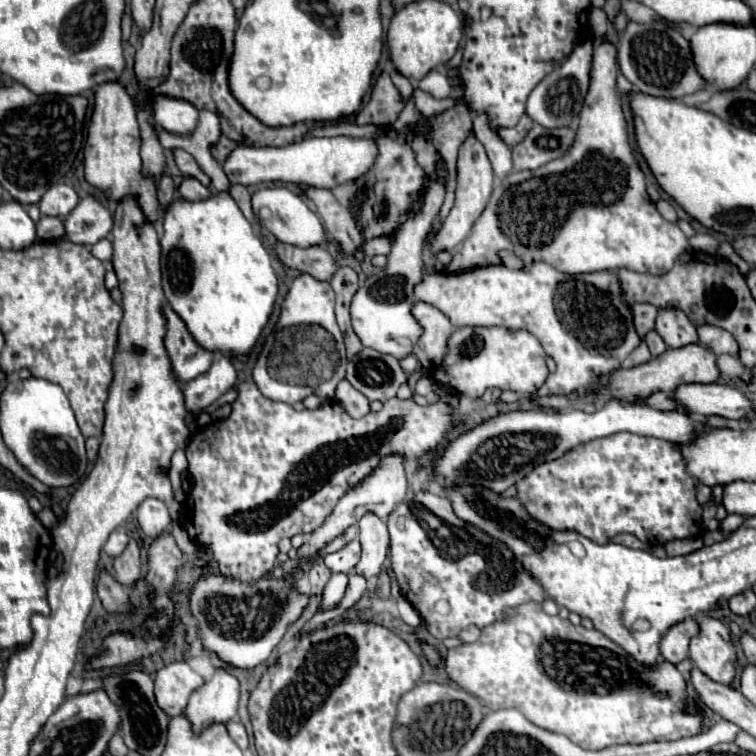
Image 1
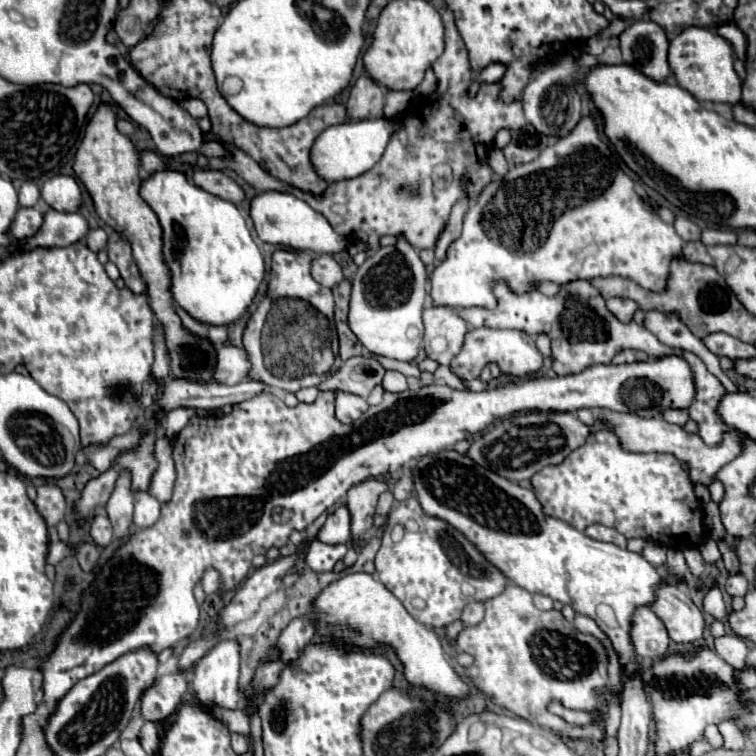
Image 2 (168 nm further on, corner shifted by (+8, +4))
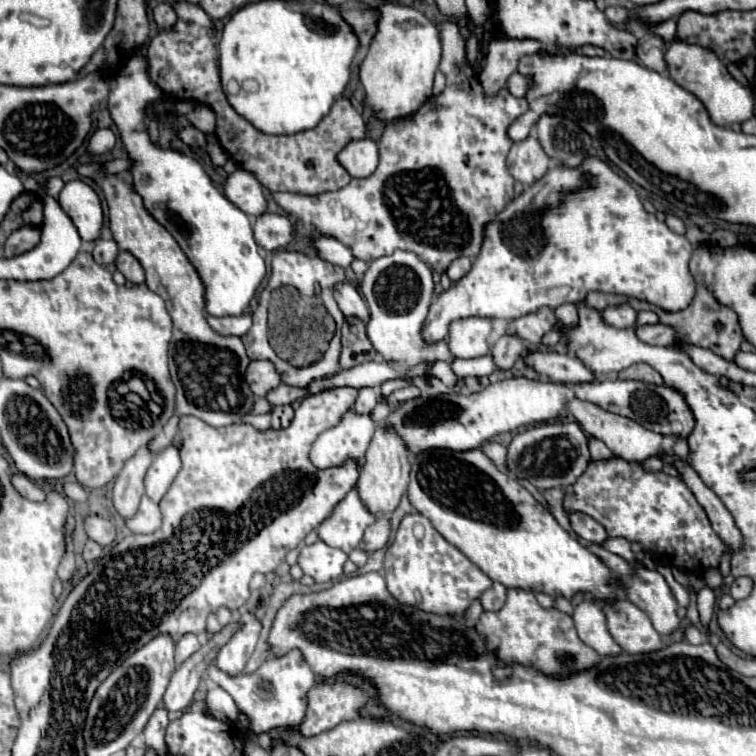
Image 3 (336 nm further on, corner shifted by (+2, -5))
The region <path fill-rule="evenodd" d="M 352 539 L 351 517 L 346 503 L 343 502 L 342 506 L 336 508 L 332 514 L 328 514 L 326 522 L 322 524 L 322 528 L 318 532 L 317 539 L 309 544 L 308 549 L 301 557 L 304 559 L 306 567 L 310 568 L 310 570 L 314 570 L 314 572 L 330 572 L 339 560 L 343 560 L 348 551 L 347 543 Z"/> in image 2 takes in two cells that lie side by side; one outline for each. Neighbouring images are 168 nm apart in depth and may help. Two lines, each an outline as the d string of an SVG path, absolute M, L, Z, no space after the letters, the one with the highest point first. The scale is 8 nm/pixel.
M343 502L342 506L328 514L326 522L318 532L317 540L328 545L336 545L347 544L352 539L351 517L346 503Z
M315 539L301 556L306 567L314 572L330 572L348 551L347 544L328 545Z

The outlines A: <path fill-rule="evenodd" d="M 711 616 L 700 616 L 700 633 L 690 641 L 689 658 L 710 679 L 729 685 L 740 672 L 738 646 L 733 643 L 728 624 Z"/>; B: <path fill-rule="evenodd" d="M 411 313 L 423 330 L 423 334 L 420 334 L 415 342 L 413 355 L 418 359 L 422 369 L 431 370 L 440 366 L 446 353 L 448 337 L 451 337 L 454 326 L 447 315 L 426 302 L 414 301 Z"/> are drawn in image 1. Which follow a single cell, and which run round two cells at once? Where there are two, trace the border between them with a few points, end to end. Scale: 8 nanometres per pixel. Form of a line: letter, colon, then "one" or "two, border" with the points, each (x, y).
A: one
B: one

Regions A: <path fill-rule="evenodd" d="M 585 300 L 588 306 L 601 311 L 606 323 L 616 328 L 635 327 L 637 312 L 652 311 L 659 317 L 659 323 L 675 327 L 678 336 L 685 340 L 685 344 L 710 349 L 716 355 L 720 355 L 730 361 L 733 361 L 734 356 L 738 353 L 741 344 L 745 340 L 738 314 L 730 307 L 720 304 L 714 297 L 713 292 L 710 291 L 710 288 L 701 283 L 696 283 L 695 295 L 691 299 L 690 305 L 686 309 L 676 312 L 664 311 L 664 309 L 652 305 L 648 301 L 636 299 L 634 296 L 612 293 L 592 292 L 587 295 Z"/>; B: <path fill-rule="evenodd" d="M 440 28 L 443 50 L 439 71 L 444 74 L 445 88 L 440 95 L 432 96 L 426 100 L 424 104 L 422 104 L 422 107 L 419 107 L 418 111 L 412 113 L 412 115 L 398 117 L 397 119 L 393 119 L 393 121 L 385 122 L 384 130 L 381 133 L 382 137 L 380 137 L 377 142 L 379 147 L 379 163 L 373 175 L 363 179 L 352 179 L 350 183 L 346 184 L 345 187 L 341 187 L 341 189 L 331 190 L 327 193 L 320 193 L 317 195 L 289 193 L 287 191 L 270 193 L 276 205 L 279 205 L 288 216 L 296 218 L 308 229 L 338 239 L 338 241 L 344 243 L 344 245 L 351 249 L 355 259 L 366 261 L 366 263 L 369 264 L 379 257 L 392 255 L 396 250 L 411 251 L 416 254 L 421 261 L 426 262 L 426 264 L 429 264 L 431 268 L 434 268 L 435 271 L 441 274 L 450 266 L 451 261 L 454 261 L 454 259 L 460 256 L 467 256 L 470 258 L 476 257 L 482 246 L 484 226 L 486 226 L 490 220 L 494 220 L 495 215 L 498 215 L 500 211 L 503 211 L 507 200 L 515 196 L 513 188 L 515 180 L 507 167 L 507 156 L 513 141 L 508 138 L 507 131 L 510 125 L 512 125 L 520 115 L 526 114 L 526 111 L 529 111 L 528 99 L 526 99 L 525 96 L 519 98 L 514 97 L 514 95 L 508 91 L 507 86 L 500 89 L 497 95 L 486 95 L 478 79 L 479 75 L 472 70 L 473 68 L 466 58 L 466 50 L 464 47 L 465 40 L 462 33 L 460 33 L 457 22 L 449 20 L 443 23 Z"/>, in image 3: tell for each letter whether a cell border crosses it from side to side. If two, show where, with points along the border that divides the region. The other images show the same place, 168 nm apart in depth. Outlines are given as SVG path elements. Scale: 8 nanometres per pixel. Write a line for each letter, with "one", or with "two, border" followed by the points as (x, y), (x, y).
A: two, border (601, 311), (606, 306), (622, 304), (625, 301), (637, 311)
B: one

